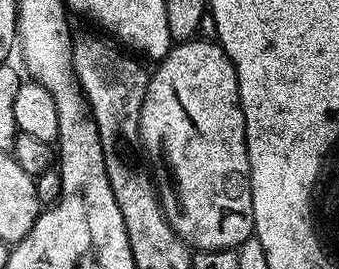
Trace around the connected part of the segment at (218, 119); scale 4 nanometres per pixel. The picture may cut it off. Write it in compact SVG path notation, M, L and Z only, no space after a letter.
M194 37L188 41L178 42L170 46L169 54L156 64L157 72L149 75L149 84L145 86L145 96L141 105L141 115L138 117L137 129L139 132L139 143L142 148L149 151L161 151L163 158L169 162L173 170L173 179L177 182L177 208L173 216L168 216L170 227L177 236L185 240L190 248L197 251L228 251L240 247L243 241L254 238L253 230L253 190L251 189L251 173L249 172L249 150L245 140L245 118L241 108L239 97L239 81L237 80L237 69L227 57L227 53L221 48L220 43L210 41L205 37Z

